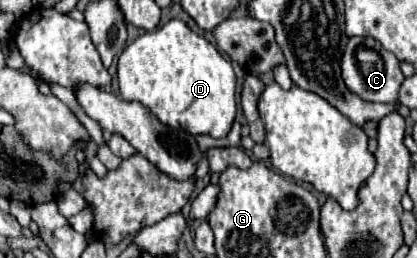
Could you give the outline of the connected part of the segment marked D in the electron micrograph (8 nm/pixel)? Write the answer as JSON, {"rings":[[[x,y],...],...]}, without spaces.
{"rings":[[[170,20],[158,30],[138,36],[118,58],[118,82],[124,100],[144,104],[162,124],[186,130],[192,136],[208,134],[222,138],[230,132],[236,116],[236,74],[232,64],[202,36],[192,32],[182,20]]]}

